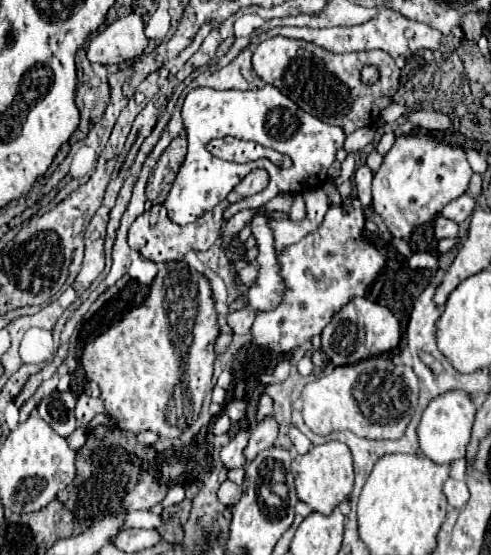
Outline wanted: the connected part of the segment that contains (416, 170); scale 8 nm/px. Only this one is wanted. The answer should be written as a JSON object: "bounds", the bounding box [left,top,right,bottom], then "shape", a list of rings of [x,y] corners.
{"bounds":[373,133,473,239],"shape":[[[429,133],[401,135],[373,175],[375,213],[381,215],[393,237],[407,239],[415,227],[435,219],[449,201],[461,197],[469,187],[471,175],[473,169],[461,147],[445,145]]]}

